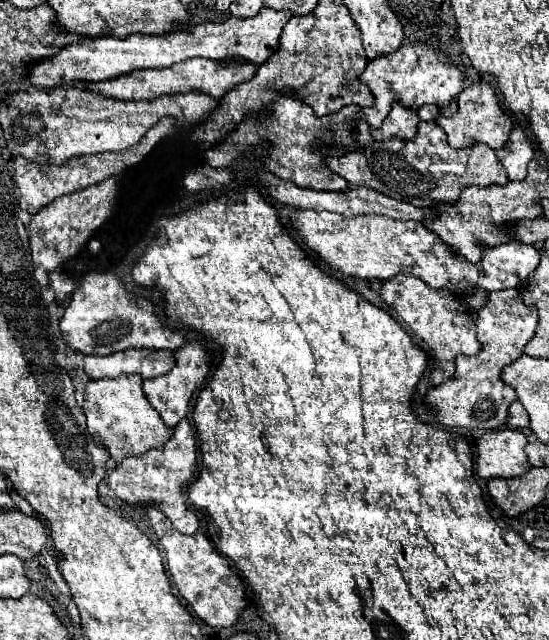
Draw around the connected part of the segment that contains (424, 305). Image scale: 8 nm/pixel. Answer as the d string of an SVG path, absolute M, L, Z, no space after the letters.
M396 275L394 279L384 281L380 297L430 347L434 363L428 379L432 385L444 383L454 375L454 357L458 353L474 355L480 351L480 341L476 337L476 313L458 295L450 291L432 291L426 283L422 283L422 279L412 275Z

